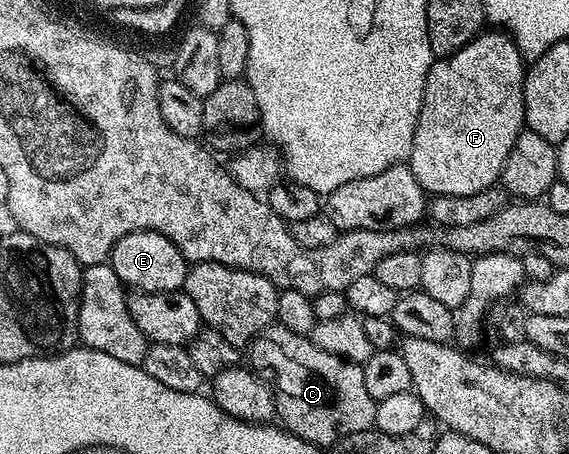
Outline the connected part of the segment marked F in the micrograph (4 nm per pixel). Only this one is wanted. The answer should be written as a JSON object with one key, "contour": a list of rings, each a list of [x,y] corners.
{"contour":[[[500,29],[485,30],[453,55],[437,58],[429,66],[410,156],[412,175],[425,192],[432,195],[473,195],[497,186],[506,157],[525,126],[525,70],[526,63],[520,50]]]}

